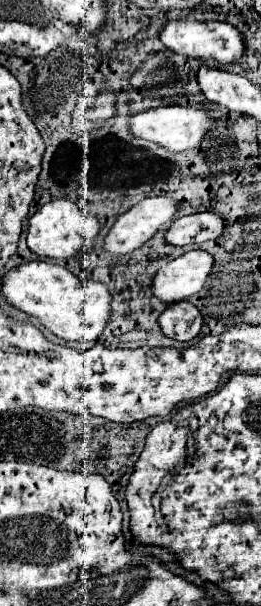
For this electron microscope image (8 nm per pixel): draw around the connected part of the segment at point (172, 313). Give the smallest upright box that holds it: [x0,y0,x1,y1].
[159,300,203,342]

